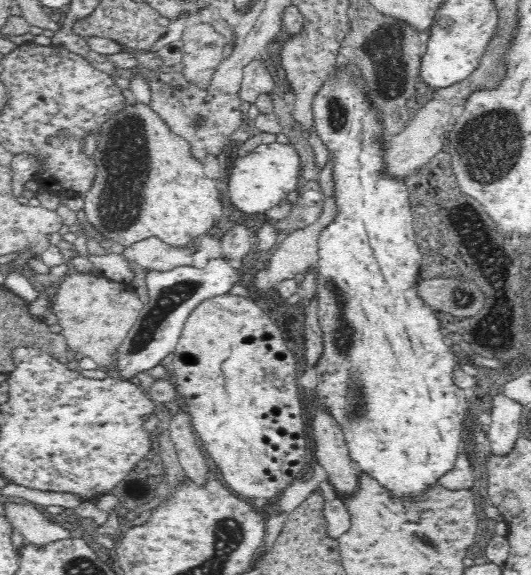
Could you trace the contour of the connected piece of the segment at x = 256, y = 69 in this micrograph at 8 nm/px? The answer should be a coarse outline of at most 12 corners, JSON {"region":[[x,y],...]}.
{"region":[[255,58],[243,70],[238,96],[253,104],[275,85],[263,61]]}

